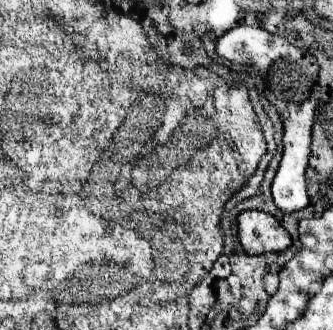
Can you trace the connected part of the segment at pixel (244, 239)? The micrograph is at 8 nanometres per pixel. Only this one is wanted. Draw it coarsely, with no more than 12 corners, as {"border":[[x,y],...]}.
{"border":[[261,210],[237,216],[247,254],[283,252],[289,232]]}

